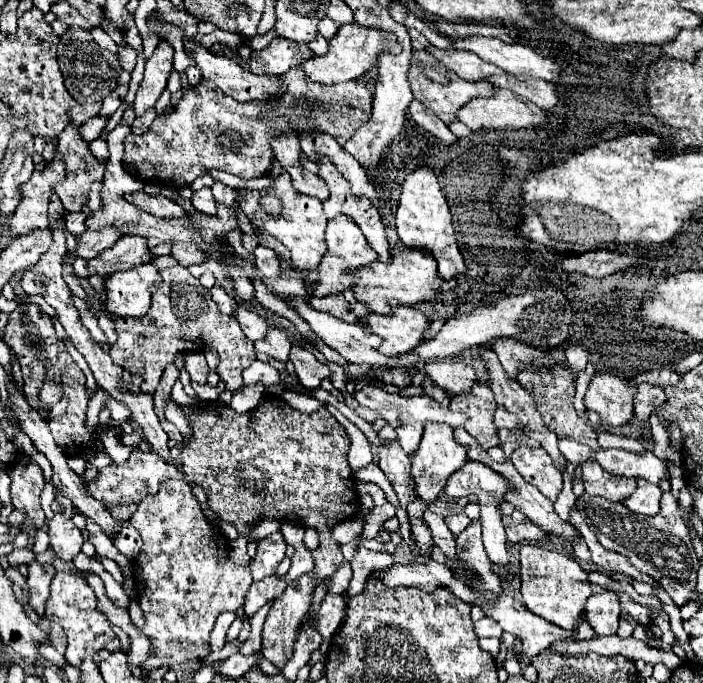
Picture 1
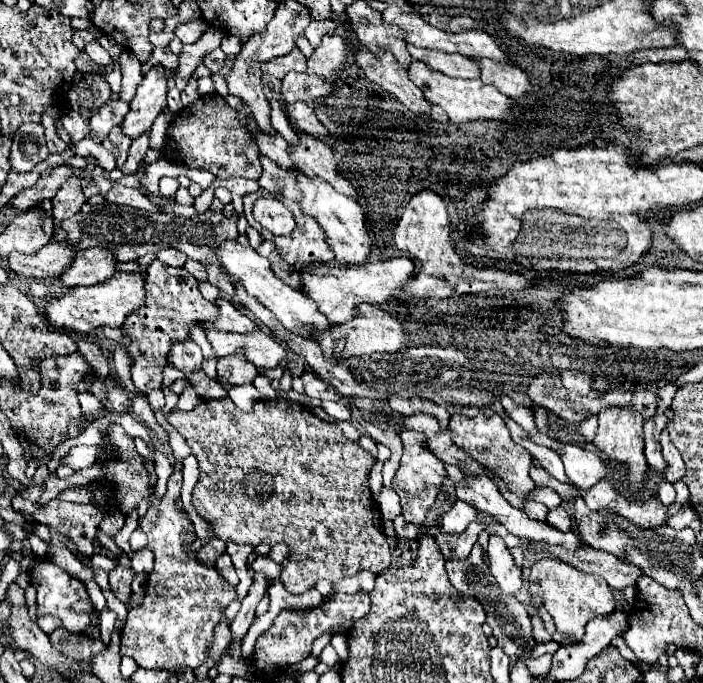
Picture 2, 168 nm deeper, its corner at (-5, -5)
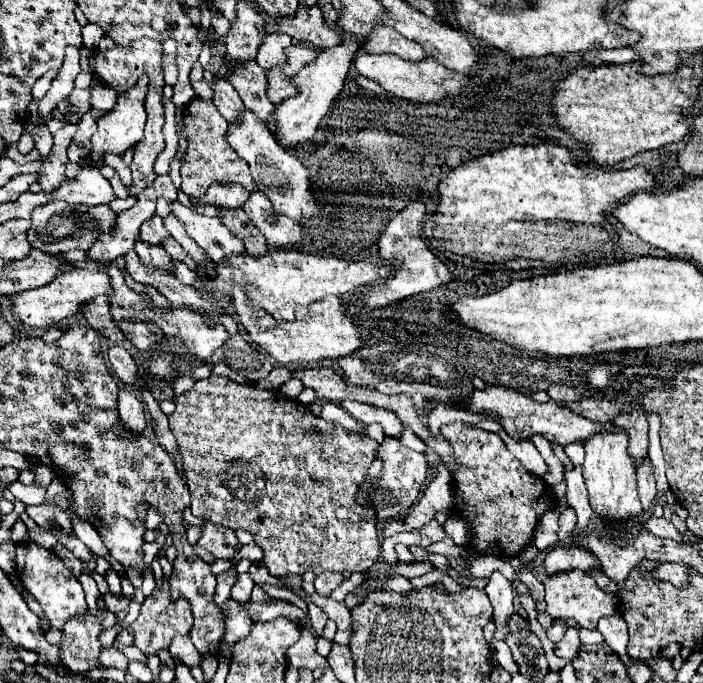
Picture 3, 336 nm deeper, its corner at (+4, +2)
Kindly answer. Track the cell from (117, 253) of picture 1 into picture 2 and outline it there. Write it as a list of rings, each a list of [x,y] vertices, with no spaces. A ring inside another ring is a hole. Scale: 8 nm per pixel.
[[[91,247],[77,253],[71,267],[61,275],[61,283],[67,287],[97,285],[107,281],[115,271],[117,271],[115,251]]]

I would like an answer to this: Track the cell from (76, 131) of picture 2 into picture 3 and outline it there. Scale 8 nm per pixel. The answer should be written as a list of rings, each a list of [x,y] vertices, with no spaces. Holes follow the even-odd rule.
[[[66,122],[56,134],[54,134],[54,144],[52,150],[44,160],[42,168],[38,170],[38,180],[42,190],[56,190],[64,180],[64,168],[68,162],[67,148],[72,142],[72,136],[76,134],[76,126]]]

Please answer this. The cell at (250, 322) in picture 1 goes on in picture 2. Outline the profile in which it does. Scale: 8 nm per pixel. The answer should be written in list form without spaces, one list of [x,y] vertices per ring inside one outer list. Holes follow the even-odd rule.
[[[225,297],[219,299],[217,305],[221,309],[221,319],[213,319],[213,323],[203,323],[203,327],[215,327],[215,329],[233,331],[233,333],[253,333],[259,329],[253,319],[249,319],[239,309],[235,309],[233,303],[227,301]]]

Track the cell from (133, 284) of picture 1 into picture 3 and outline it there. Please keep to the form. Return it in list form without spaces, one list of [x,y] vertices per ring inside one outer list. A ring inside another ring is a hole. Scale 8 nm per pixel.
[[[74,268],[72,272],[64,272],[64,274],[56,276],[46,286],[40,286],[40,288],[10,296],[10,312],[20,322],[24,322],[26,326],[44,330],[44,328],[50,326],[50,322],[60,322],[60,320],[64,320],[68,316],[78,314],[80,306],[84,302],[88,302],[90,298],[96,298],[96,296],[112,296],[112,288],[110,288],[108,276],[104,272],[98,272],[98,270]]]

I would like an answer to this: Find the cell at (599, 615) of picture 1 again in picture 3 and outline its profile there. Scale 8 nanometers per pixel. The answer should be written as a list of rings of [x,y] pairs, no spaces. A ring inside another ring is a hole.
[[[568,628],[564,638],[560,642],[556,642],[556,656],[564,658],[564,660],[572,660],[578,652],[580,646],[580,638],[578,638],[578,630],[576,628]]]

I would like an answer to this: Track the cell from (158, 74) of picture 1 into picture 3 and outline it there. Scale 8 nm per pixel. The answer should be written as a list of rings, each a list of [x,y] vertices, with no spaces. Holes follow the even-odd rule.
[[[140,82],[128,92],[122,92],[116,100],[116,106],[106,112],[104,116],[98,118],[98,132],[92,136],[92,150],[90,150],[90,160],[92,162],[102,162],[106,154],[126,154],[128,148],[138,144],[144,136],[144,124],[146,124],[146,110],[144,110],[144,96],[146,96],[146,84]]]

